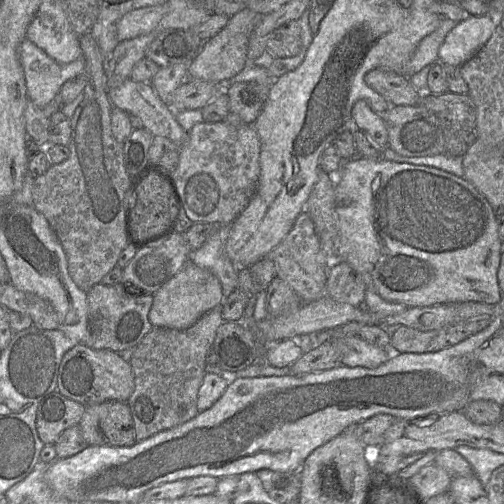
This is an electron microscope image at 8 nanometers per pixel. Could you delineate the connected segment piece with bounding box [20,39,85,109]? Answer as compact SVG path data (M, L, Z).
M28 39L21 43L20 62L25 73L28 99L41 109L55 98L65 82L85 72L83 55L60 65Z

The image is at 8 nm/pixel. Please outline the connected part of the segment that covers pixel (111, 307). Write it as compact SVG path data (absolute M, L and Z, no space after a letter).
M98 283L87 292L87 303L89 340L80 344L92 349L121 352L135 348L153 328L149 321L153 294L139 292L132 285L125 287L121 283L114 285Z

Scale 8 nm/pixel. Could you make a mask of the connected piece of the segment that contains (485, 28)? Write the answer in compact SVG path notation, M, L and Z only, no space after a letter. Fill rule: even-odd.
M489 14L469 16L458 22L440 46L438 61L443 65L460 67L486 44L497 24L496 16Z

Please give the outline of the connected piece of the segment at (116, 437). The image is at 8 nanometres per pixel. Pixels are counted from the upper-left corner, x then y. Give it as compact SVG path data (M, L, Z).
M111 400L88 406L78 426L88 446L132 446L137 442L127 402Z

